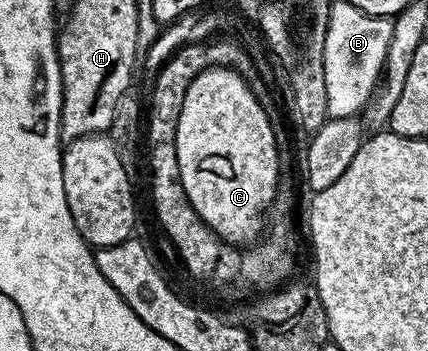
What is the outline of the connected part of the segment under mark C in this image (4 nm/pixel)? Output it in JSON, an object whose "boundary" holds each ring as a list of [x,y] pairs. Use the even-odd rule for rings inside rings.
{"boundary":[[[211,66],[202,69],[197,78],[190,81],[188,94],[184,94],[184,110],[180,110],[180,122],[176,126],[176,134],[172,143],[176,150],[176,158],[180,162],[180,182],[184,186],[184,194],[188,194],[188,202],[192,202],[192,210],[196,210],[196,214],[200,214],[203,222],[215,232],[219,240],[225,242],[227,245],[250,243],[250,245],[253,245],[263,235],[264,217],[274,203],[274,194],[277,192],[278,158],[276,138],[273,137],[273,128],[269,124],[267,114],[261,108],[260,102],[254,96],[250,85],[247,83],[245,75],[241,71],[229,66]]]}

